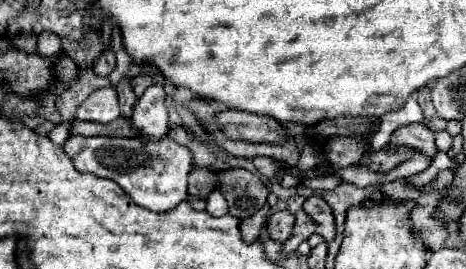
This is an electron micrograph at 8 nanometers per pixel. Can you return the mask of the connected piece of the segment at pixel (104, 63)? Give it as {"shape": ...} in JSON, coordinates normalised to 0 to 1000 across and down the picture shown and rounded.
{"shape":[[[227,182],[210,227],[202,234],[202,271],[215,286],[232,286],[245,264],[245,197],[236,182]]]}

